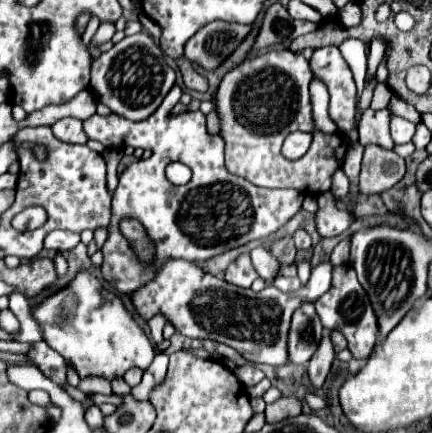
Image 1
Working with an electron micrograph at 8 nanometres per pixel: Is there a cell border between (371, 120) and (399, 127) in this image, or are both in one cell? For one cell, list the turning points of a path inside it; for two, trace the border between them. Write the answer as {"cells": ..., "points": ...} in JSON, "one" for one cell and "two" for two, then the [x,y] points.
{"cells":"two","points":[[392,115],[389,128],[395,145]]}

